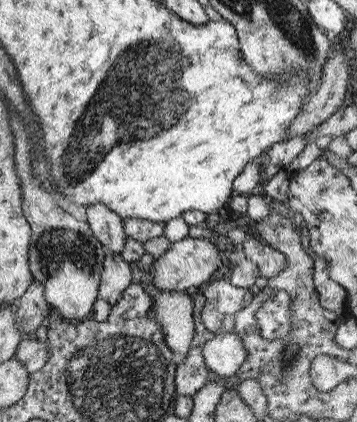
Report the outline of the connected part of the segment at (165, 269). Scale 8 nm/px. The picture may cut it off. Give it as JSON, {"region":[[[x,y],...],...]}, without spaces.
{"region":[[[185,237],[177,242],[170,243],[170,247],[155,259],[151,278],[154,285],[163,291],[193,292],[200,289],[209,280],[212,280],[223,266],[222,250],[219,241],[199,237]]]}

